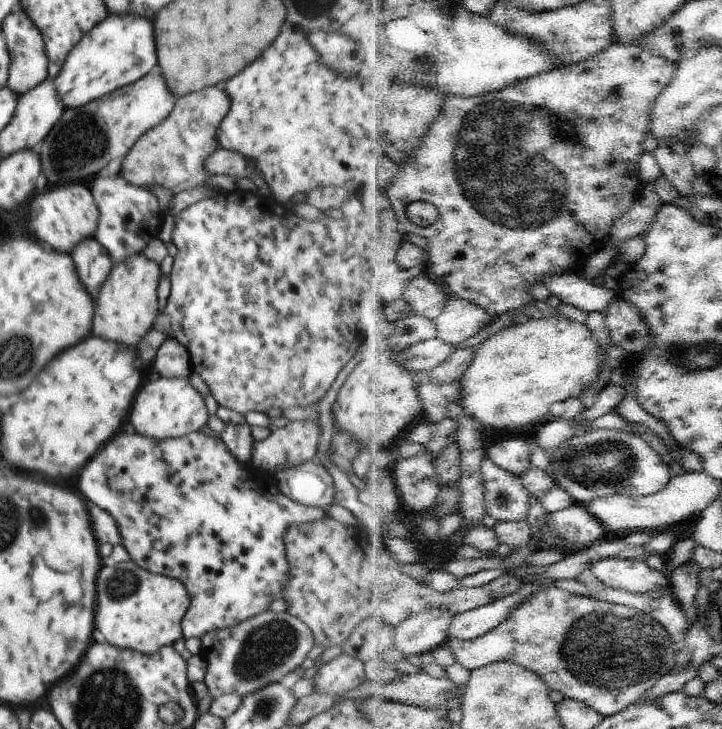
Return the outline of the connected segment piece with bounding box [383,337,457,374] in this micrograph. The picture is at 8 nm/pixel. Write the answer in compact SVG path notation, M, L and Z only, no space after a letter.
M434 338L420 342L408 350L402 352L394 350L394 348L383 350L391 359L402 364L413 373L429 372L436 370L440 364L444 364L454 352L456 352L456 345L442 340L442 338Z

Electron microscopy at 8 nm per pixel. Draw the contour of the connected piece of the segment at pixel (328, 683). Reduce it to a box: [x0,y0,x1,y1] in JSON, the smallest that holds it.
[314,653,367,694]

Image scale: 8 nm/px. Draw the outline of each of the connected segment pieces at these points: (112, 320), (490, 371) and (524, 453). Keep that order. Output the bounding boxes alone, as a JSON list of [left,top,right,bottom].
[[92,252,159,348],[460,313,604,432],[488,438,533,478]]

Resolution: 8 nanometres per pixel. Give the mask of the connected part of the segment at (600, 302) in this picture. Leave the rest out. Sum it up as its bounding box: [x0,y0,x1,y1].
[546,275,619,314]

